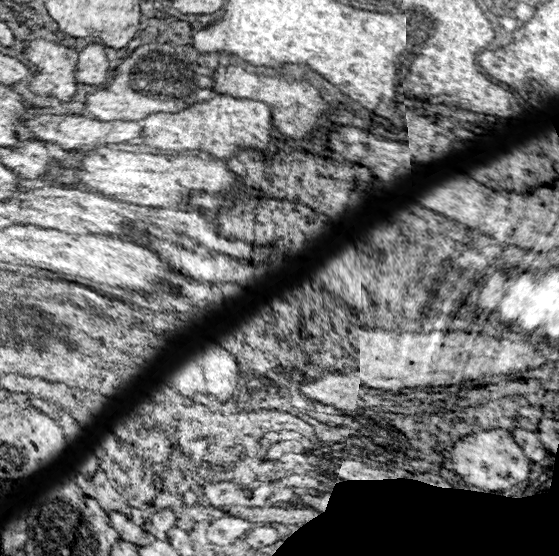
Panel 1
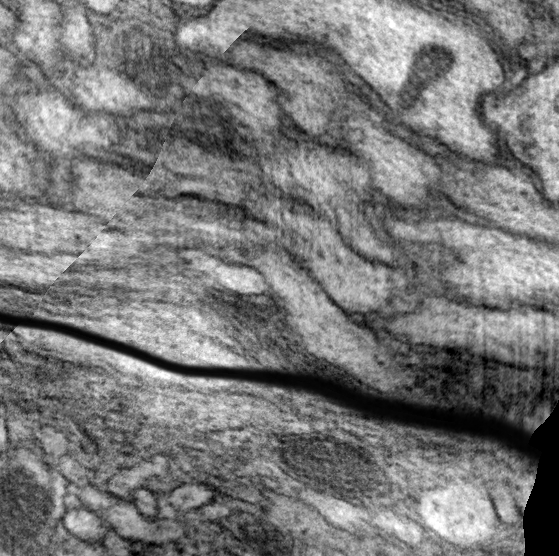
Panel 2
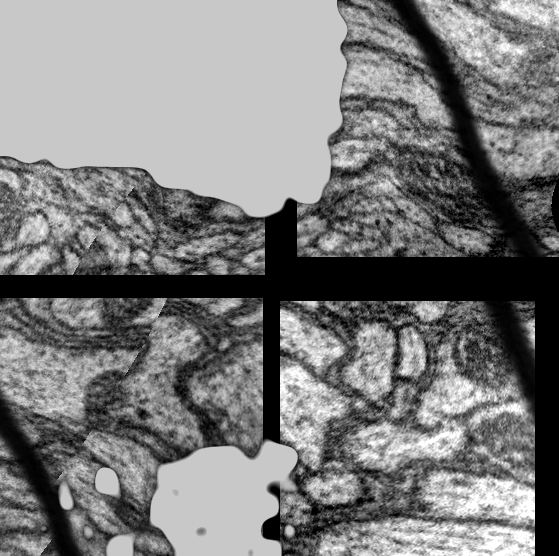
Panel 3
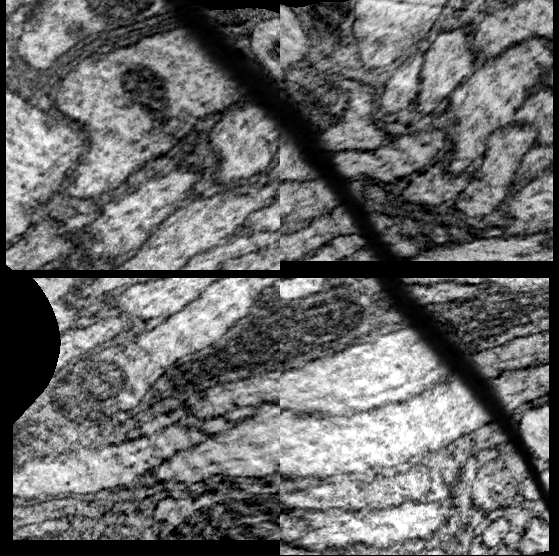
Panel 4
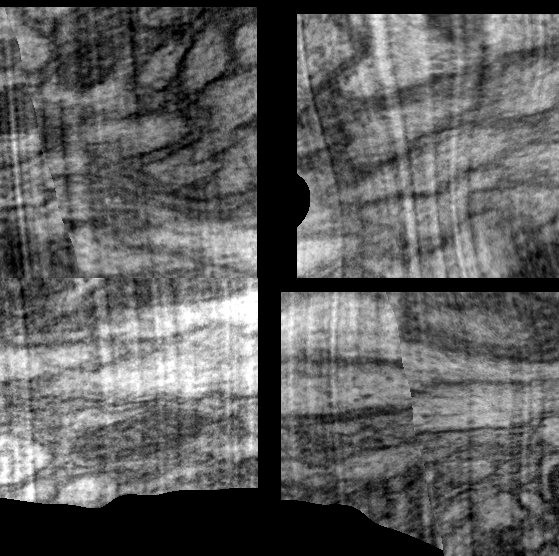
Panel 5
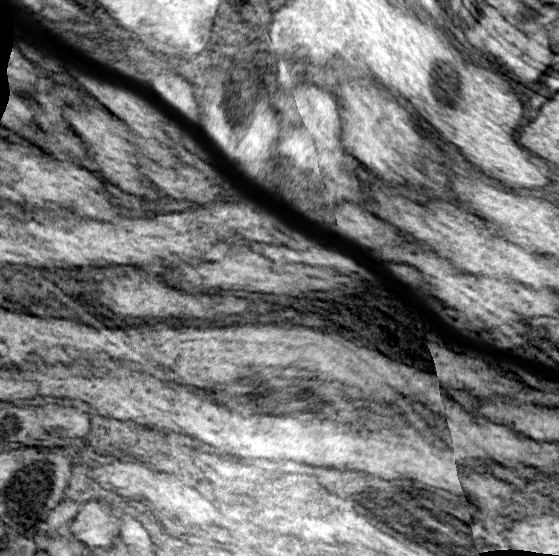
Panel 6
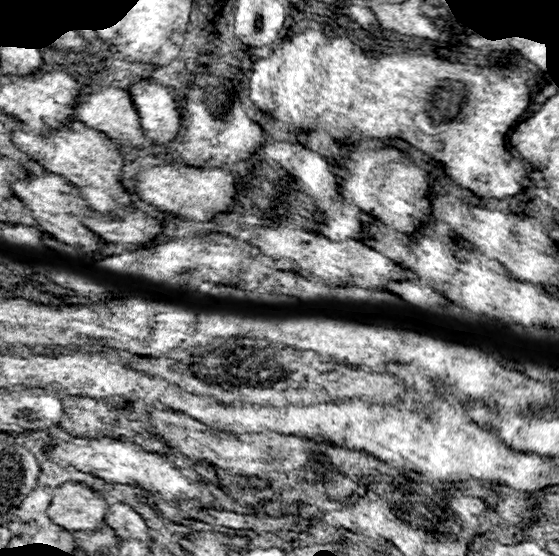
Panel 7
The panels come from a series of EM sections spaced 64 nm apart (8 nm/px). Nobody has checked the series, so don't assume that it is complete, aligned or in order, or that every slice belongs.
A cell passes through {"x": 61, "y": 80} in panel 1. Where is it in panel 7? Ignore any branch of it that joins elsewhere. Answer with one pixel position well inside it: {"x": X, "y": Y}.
{"x": 106, "y": 109}

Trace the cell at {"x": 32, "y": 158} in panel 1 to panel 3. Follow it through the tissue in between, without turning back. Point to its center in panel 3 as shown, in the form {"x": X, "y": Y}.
{"x": 329, "y": 485}

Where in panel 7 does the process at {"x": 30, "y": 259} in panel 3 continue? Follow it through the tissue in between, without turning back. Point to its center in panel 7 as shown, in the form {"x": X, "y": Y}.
{"x": 76, "y": 507}

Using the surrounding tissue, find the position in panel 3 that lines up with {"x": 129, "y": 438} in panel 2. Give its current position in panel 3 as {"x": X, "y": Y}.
{"x": 200, "y": 212}

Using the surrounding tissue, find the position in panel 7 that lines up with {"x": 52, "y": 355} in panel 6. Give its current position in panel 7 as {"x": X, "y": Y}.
{"x": 11, "y": 335}

